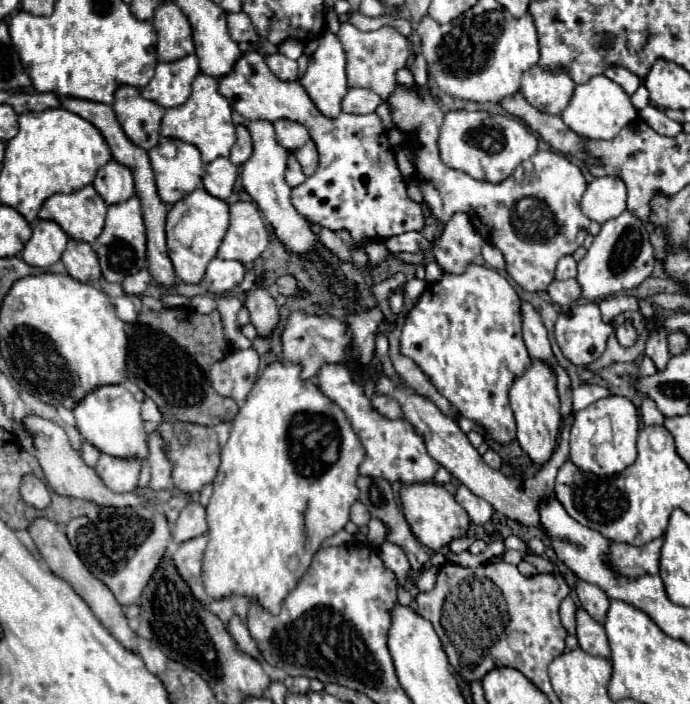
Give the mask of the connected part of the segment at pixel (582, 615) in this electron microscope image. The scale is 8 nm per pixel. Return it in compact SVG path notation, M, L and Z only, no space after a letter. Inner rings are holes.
M583 609L577 611L577 639L579 639L579 647L591 655L605 659L611 655L611 647L603 625L593 621Z

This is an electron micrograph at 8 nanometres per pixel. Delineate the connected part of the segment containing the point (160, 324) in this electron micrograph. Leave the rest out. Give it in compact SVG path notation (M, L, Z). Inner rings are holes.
M167 309L163 313L157 311L143 311L139 313L137 321L129 325L129 359L127 359L127 377L137 383L149 399L153 399L159 407L159 411L165 417L173 417L177 421L189 421L197 425L219 425L225 421L233 421L239 407L233 399L221 397L207 379L207 373L211 365L219 359L223 359L229 353L229 343L223 333L223 323L219 311L213 311L209 315L199 315L197 311L189 309Z

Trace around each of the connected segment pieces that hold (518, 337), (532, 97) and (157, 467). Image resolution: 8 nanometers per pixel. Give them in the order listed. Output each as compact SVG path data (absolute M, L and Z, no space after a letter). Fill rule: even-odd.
M471 263L463 273L459 273L459 277L445 273L441 281L429 285L429 289L423 291L419 303L407 315L401 333L401 355L411 357L437 387L437 391L463 417L481 425L487 439L493 439L499 445L509 445L515 439L515 419L509 407L509 389L513 387L515 379L521 377L531 365L521 325L521 299L505 275L491 267Z
M539 65L531 67L523 73L521 93L523 97L539 111L549 115L561 115L571 101L575 91L575 83L565 71L549 73Z
M151 433L149 435L149 465L151 465L151 481L149 489L161 491L171 487L171 461L165 457L163 441Z

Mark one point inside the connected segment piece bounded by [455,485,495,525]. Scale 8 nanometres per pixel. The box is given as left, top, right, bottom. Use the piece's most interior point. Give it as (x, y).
(480, 511)

